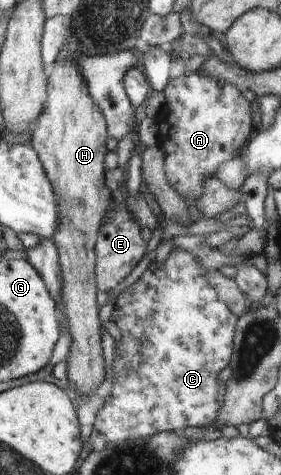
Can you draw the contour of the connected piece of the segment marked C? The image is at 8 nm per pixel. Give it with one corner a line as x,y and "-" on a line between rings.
175,246
162,265
156,264
153,260
141,277
117,297
111,320
115,321
117,327
119,327
121,339
115,340
110,351
115,354
114,360
111,362
111,369
108,371
111,374
111,391
105,398
103,405
99,408
94,419
95,431
103,435
106,445
113,444
114,446
119,446
131,440
149,440
151,437
155,437
154,434
159,432
168,431
175,433
175,431
183,431
186,427
215,427
216,423
214,421
222,405
221,401
223,401
226,383
219,381
219,372
230,365
234,331
238,317
218,296
213,286
208,284
207,277
209,272
209,270
204,269
200,264
197,264
197,257
195,255

